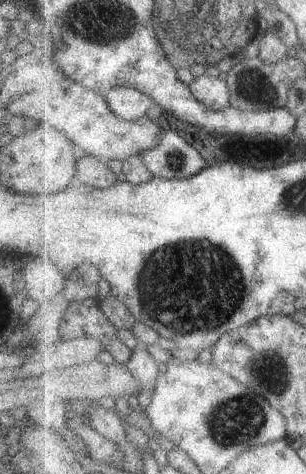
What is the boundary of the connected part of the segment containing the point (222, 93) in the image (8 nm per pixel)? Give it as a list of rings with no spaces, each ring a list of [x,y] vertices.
[[[200,75],[190,85],[197,98],[211,109],[220,111],[232,106],[231,89],[227,80]]]

